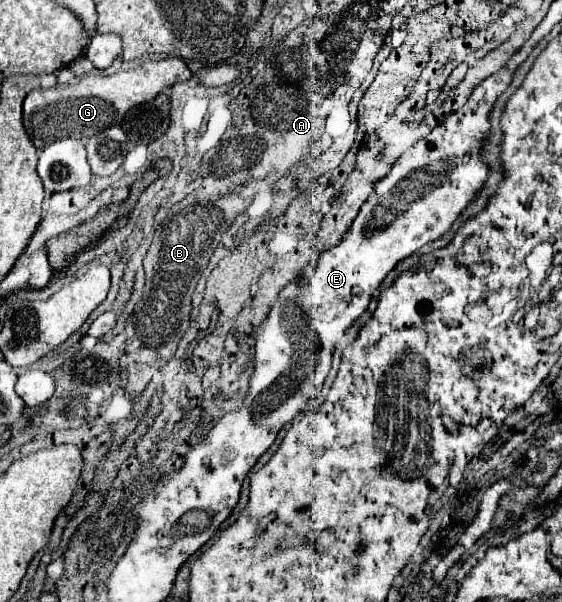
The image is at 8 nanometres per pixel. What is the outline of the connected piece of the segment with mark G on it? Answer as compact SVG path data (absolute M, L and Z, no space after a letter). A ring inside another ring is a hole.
M179 57L163 61L145 61L141 67L131 71L119 71L109 77L87 75L75 85L57 85L53 89L35 89L25 97L23 103L23 125L37 149L45 149L61 137L89 139L109 127L121 127L123 117L135 105L155 99L165 87L177 81L191 79L193 73L187 63Z

